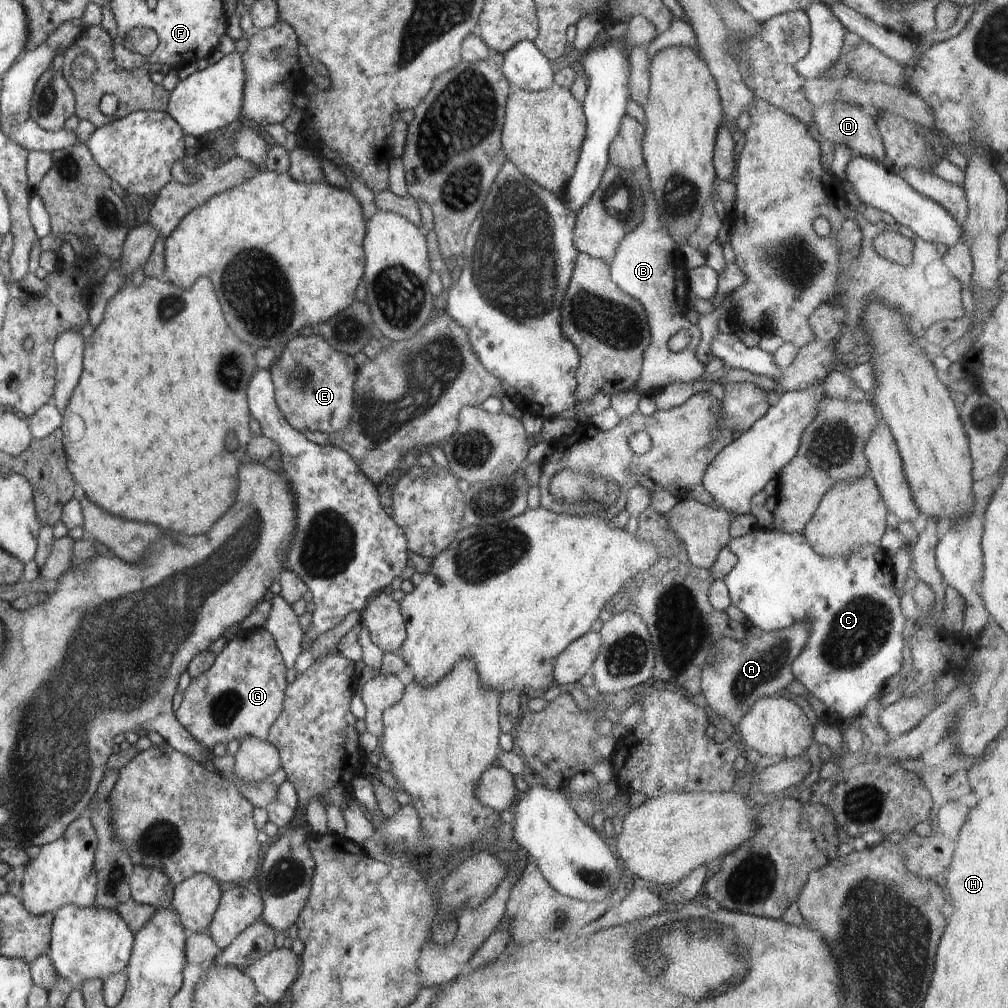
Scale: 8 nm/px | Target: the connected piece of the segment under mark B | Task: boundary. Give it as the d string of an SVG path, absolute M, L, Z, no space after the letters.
M644 188L642 196L646 198L646 204L642 210L642 222L634 230L624 234L624 238L616 246L616 254L609 264L609 269L614 284L622 292L636 298L647 314L651 339L642 356L640 380L636 384L636 391L644 396L644 394L656 394L676 380L692 384L702 376L704 367L696 358L694 350L672 352L668 346L668 340L678 330L686 330L691 334L689 346L697 347L700 344L701 333L698 326L691 324L686 318L686 299L676 297L676 292L679 290L676 287L678 266L674 262L682 262L684 256L680 254L679 248L677 250L674 238L666 232L666 228L660 222L658 206L652 200L654 194Z

